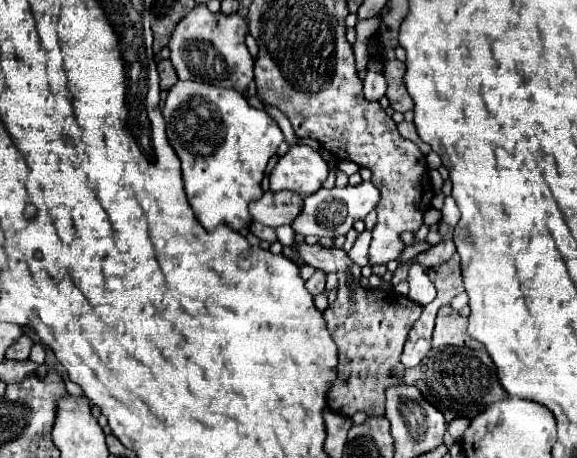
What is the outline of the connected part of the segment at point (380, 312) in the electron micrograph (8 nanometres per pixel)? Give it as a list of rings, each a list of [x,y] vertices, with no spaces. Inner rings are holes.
[[[298,243],[298,255],[302,261],[320,271],[338,273],[338,297],[324,311],[328,331],[338,345],[336,379],[330,383],[326,401],[328,407],[344,417],[352,417],[358,411],[368,415],[384,415],[384,391],[390,385],[398,385],[402,377],[402,347],[414,321],[420,317],[422,307],[408,297],[384,289],[362,289],[352,275],[352,261],[342,249]]]

